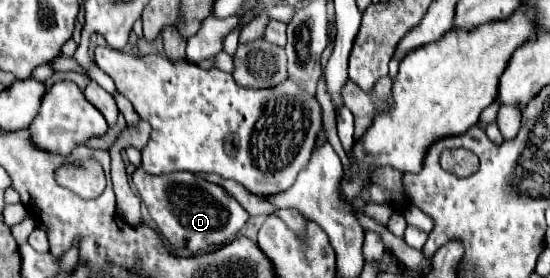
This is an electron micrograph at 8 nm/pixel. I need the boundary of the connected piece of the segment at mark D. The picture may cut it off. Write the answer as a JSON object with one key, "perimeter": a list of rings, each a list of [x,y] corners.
{"perimeter":[[[136,168],[132,174],[132,182],[138,188],[152,220],[156,222],[156,228],[176,248],[200,252],[208,246],[228,244],[248,220],[248,212],[232,194],[228,194],[222,186],[206,182],[192,172],[170,172],[156,176],[146,174],[142,168]]]}

